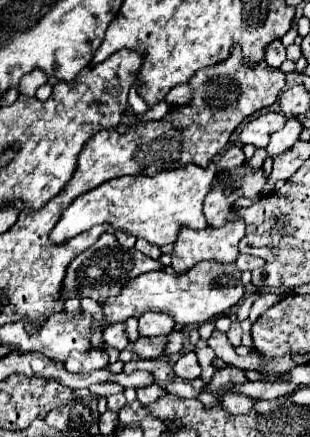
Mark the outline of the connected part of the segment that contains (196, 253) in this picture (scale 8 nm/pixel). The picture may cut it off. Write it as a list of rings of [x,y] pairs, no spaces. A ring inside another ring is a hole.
[[[238,219],[220,229],[182,229],[172,251],[174,273],[182,275],[202,261],[234,263],[238,257],[238,243],[244,237],[244,227],[242,219]]]

